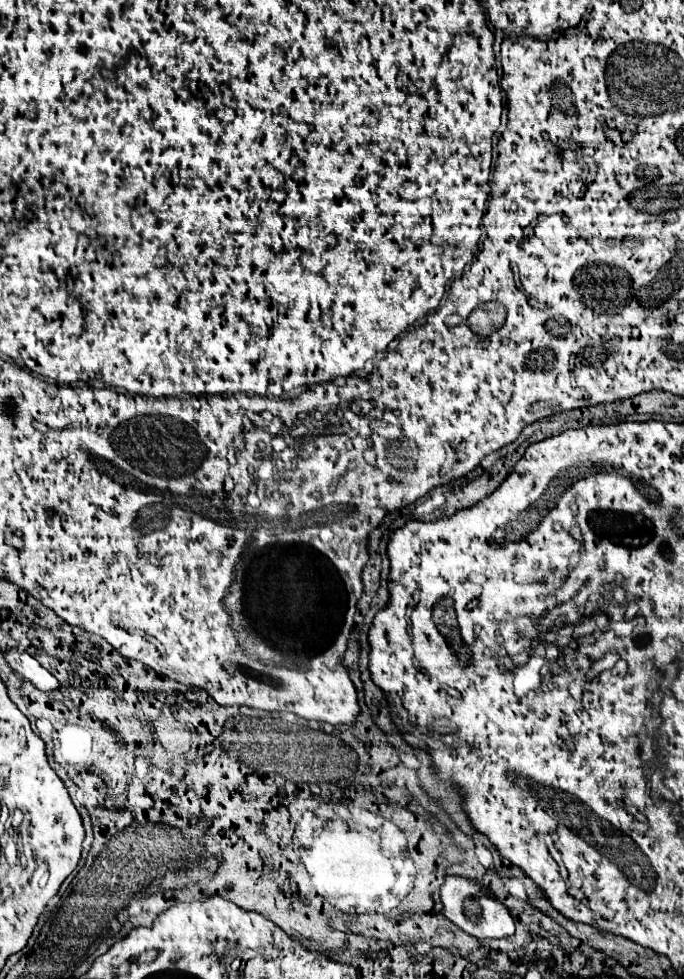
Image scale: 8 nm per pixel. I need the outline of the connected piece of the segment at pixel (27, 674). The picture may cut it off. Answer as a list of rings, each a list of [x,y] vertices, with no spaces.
[[[8,649],[4,653],[4,659],[6,659],[6,663],[10,665],[10,669],[14,673],[18,673],[22,679],[30,681],[40,691],[48,693],[48,691],[58,689],[58,681],[34,657],[30,657],[28,653],[18,651],[18,649]]]

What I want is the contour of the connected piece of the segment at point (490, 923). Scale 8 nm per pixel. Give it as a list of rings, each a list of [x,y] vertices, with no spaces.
[[[444,875],[444,883],[440,887],[440,897],[444,903],[444,915],[454,921],[466,933],[478,939],[502,939],[514,935],[514,919],[508,909],[480,883],[474,879],[466,879],[462,875]]]

